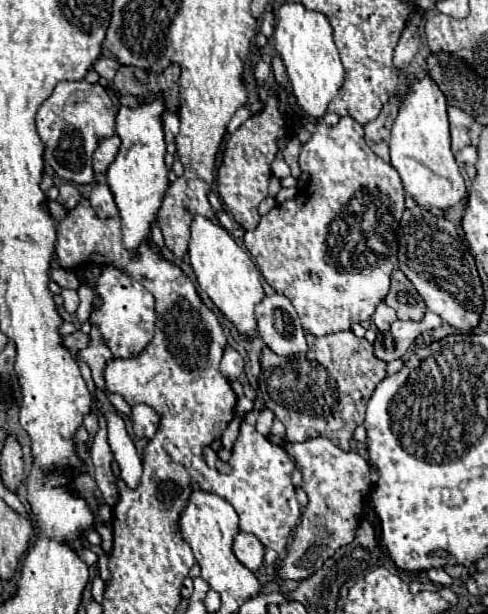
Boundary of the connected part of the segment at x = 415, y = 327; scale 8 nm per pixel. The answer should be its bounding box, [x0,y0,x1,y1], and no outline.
[375,311,441,361]

